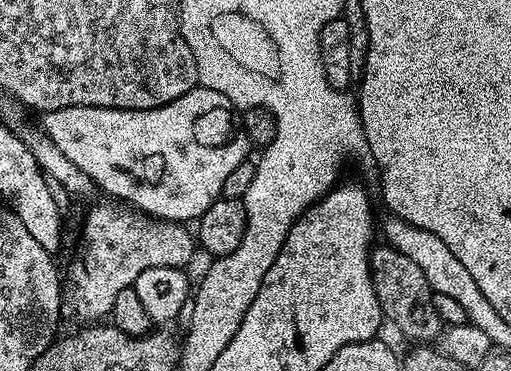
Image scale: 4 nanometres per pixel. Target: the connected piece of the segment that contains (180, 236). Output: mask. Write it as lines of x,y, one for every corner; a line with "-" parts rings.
96,203
94,206
96,208
91,208
87,212
87,217
83,220
83,256
79,256
71,264
71,269
68,270
67,274
65,272
65,287
62,289
63,294
63,306
61,309
62,315
64,317
72,316
75,320
83,320
79,322
99,322
104,318
110,317
107,316
111,312
111,307
115,304
115,299
122,294
123,291
130,289
134,285
137,274
143,273
145,270
153,270
153,266
169,266
170,268
182,268
186,266
186,262
189,261
189,258
192,257
193,252
197,249
197,240
193,235
192,229
191,232
186,223
176,222
174,220
156,220
146,214
140,214
135,210
124,210
122,207
119,208
110,208
107,204

